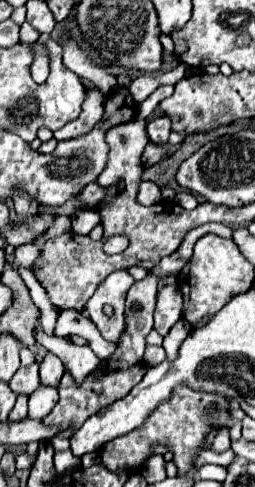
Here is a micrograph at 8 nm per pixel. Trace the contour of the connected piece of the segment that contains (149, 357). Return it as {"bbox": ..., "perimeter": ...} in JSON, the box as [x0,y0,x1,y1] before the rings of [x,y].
{"bbox":[143,346,165,366],"perimeter":[[[150,346],[145,349],[143,360],[150,366],[155,366],[165,360],[165,350],[162,346]]]}

